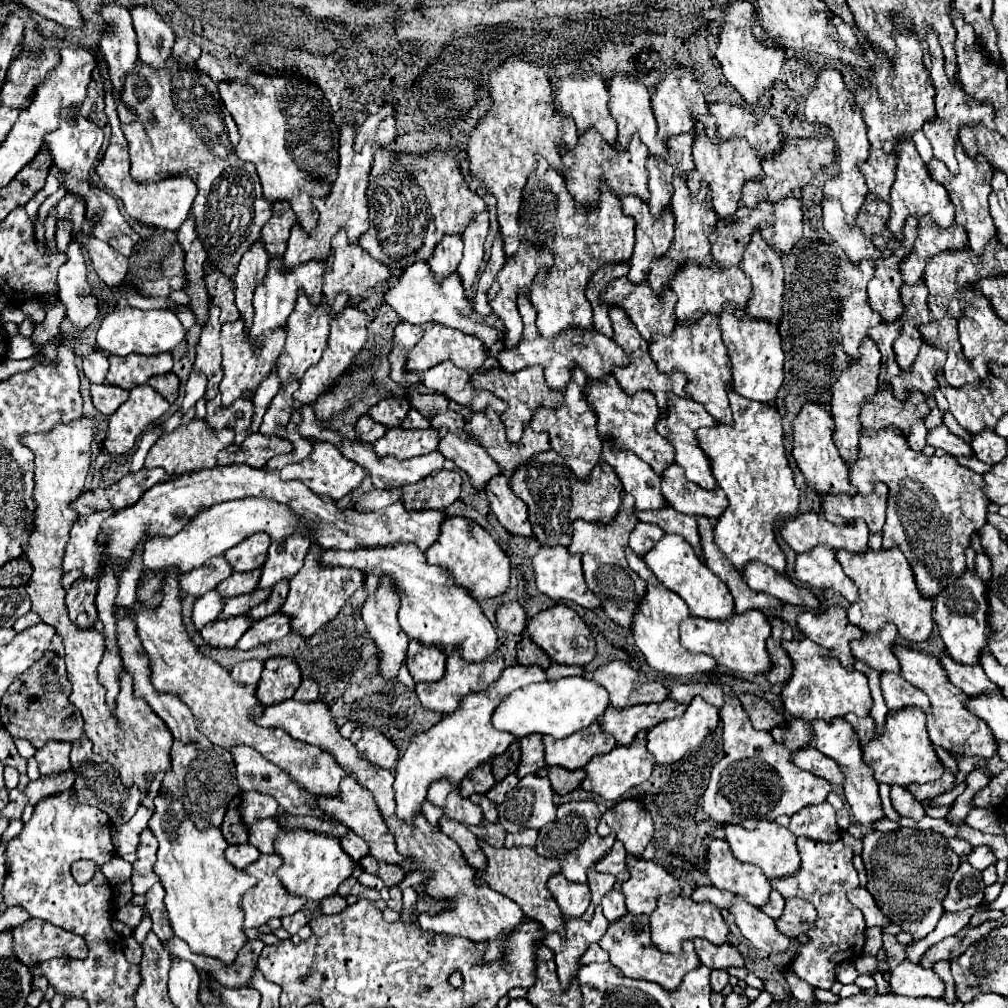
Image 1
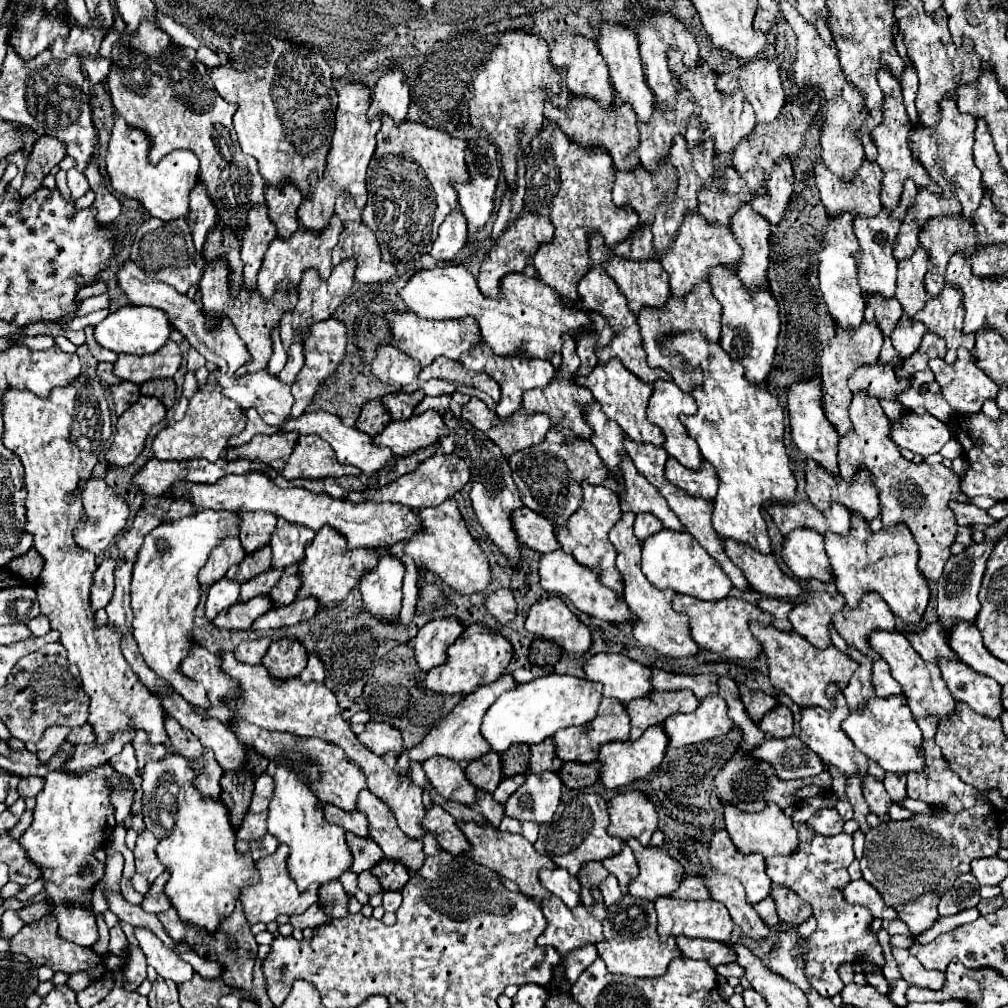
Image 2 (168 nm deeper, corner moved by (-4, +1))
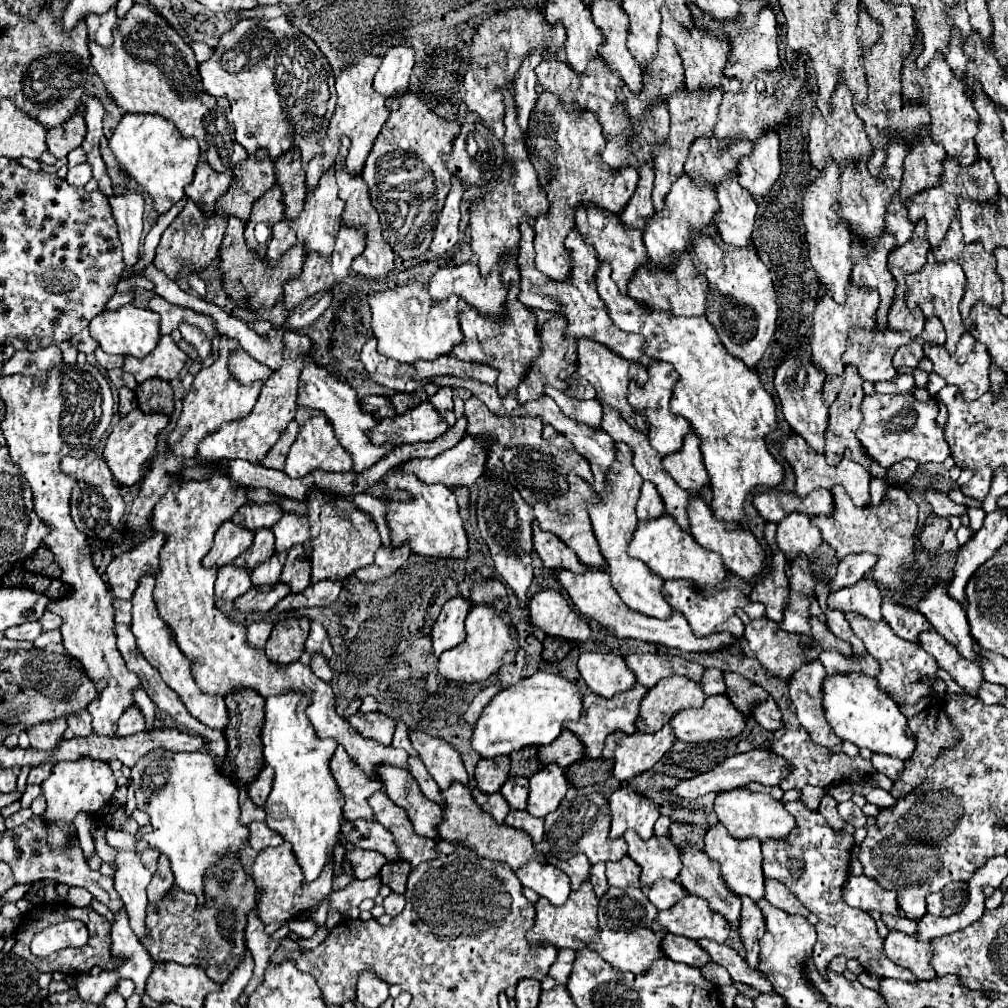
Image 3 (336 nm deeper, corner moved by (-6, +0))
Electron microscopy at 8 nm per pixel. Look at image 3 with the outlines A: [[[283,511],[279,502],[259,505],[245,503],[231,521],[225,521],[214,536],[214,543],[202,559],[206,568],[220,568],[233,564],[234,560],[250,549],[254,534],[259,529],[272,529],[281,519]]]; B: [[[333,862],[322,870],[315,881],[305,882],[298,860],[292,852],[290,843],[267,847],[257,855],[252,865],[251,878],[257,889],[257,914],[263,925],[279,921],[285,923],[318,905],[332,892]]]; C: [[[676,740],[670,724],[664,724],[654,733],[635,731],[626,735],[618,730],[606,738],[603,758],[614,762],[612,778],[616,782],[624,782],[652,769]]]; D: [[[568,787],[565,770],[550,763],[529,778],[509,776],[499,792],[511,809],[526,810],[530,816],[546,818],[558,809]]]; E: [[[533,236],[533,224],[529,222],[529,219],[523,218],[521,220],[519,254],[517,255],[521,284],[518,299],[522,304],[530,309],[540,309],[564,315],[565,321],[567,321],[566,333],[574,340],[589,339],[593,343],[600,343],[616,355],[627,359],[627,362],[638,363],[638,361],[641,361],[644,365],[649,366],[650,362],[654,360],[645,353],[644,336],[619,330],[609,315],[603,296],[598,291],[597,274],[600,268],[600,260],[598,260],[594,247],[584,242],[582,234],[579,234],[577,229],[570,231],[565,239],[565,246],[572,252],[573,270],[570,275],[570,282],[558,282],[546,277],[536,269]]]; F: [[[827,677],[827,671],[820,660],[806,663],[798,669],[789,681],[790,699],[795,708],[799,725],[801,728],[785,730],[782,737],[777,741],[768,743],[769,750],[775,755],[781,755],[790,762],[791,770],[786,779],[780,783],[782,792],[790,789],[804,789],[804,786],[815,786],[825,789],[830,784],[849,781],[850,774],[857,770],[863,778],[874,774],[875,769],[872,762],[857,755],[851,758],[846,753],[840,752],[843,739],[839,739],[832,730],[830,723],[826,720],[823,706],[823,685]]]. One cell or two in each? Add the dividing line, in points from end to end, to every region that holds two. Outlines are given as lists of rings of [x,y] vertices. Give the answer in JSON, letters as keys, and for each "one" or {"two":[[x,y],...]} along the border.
{"A":{"two":[[231,519],[235,525],[254,532]]},"B":"one","C":"one","D":{"two":[[529,778],[527,794],[526,809]]},"E":"one","F":{"two":[[801,728],[818,744],[839,751]]}}

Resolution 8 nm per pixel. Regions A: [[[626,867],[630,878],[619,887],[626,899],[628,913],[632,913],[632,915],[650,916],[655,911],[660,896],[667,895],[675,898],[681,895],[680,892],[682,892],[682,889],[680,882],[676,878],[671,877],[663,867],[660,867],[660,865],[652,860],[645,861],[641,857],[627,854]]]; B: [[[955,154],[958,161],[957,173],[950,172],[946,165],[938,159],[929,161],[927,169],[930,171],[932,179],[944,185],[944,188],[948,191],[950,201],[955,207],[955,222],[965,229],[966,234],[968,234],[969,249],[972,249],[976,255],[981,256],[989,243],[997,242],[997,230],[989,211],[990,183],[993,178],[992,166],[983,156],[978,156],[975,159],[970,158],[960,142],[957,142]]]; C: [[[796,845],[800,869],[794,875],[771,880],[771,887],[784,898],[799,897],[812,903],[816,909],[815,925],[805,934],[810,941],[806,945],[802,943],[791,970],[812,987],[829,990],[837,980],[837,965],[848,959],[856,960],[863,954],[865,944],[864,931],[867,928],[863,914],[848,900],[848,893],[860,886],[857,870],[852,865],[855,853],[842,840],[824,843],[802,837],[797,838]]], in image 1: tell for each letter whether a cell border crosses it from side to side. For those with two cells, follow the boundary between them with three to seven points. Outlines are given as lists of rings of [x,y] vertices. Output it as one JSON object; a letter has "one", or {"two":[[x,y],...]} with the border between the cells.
{"A":"one","B":"one","C":"one"}

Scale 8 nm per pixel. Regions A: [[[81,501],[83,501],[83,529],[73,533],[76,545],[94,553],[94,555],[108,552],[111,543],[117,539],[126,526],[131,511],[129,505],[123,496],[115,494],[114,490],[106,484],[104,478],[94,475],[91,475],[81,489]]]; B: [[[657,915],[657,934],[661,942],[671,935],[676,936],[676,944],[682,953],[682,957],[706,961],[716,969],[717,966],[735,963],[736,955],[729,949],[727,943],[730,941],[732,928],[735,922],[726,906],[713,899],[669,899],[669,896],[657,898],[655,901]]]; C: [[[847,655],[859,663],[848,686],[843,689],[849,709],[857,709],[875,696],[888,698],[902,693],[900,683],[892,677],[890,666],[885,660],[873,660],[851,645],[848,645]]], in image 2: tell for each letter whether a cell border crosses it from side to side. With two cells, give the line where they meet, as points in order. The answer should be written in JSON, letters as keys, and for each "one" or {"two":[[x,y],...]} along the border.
{"A":"one","B":{"two":[[676,937],[684,935],[714,939],[726,943]]},"C":{"two":[[873,660],[870,682],[876,695]]}}

